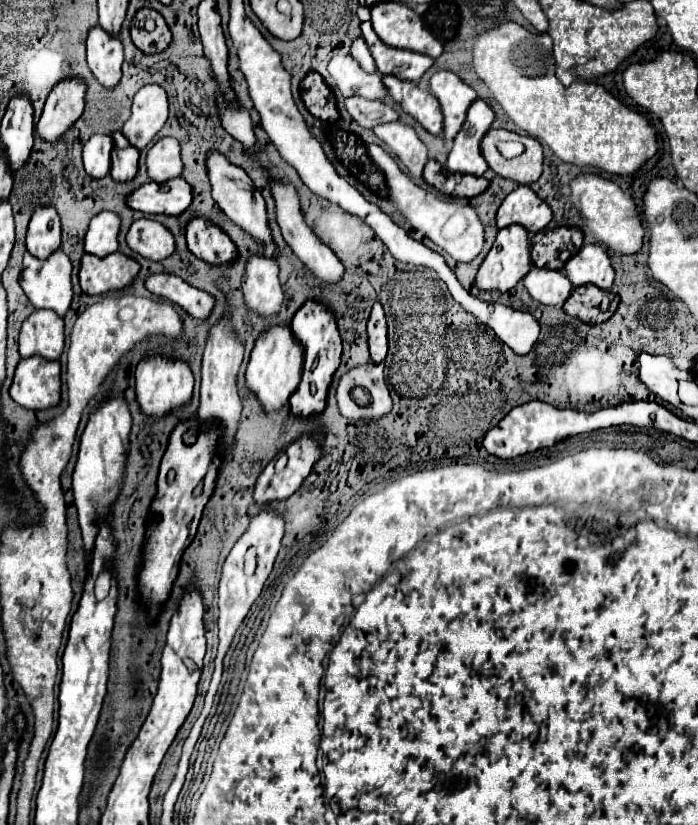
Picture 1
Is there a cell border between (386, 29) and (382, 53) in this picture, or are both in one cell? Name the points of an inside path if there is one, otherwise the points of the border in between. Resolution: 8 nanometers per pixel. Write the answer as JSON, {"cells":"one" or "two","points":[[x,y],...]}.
{"cells":"two","points":[[370,21],[377,36],[387,46],[419,52]]}

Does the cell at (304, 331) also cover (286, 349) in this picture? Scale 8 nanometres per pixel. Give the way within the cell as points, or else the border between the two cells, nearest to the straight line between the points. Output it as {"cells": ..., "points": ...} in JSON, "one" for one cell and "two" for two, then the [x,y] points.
{"cells":"two","points":[[288,405],[291,394],[295,393],[296,387],[299,385],[304,366],[304,348],[294,339],[290,324]]}

